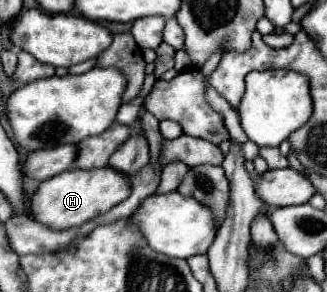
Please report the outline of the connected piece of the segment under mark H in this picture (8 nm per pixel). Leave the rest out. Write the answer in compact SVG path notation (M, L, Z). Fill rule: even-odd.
M71 168L69 172L63 172L59 176L53 176L37 186L37 190L31 196L31 216L51 228L51 230L67 230L67 228L79 228L79 224L93 220L95 216L101 216L103 212L109 212L115 204L119 204L123 198L127 198L131 192L129 178L113 168L93 168L93 170L77 170Z

